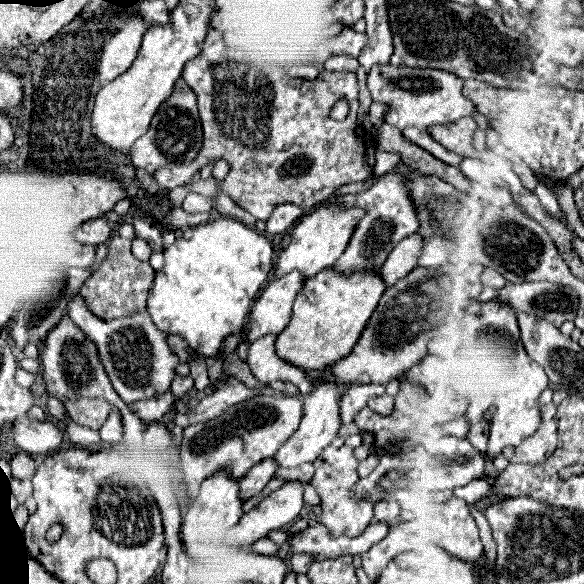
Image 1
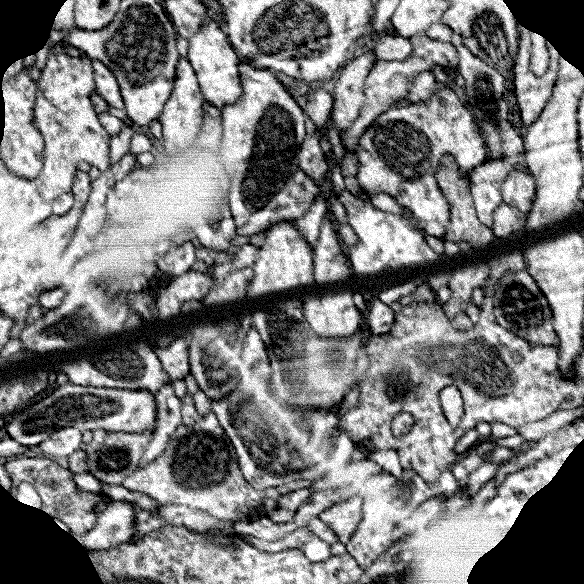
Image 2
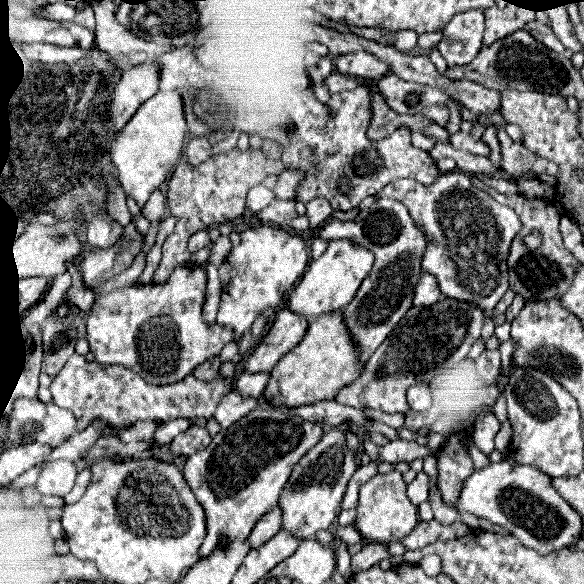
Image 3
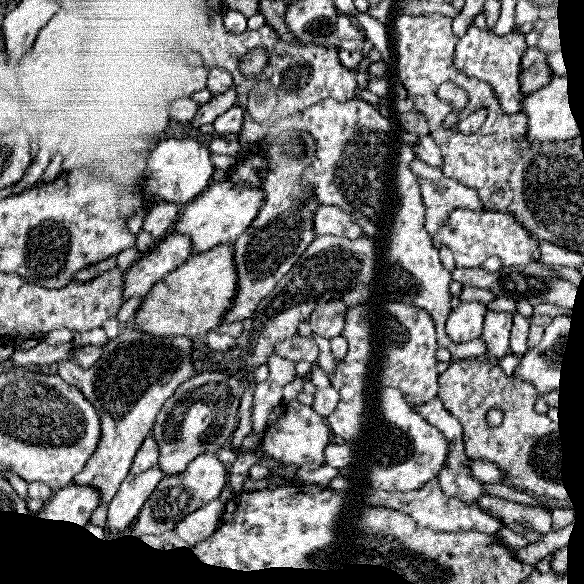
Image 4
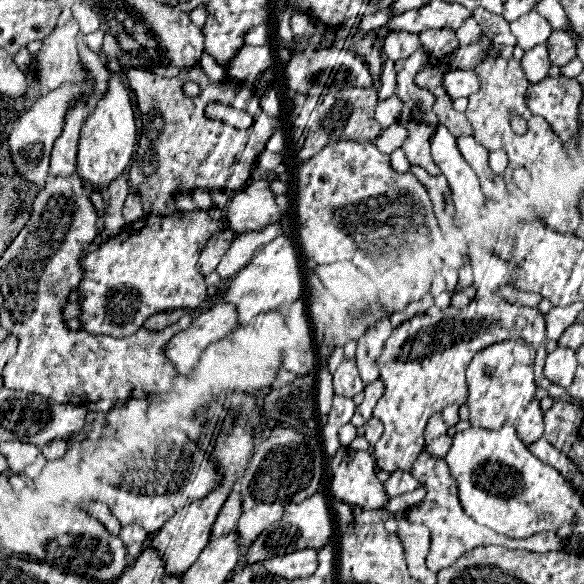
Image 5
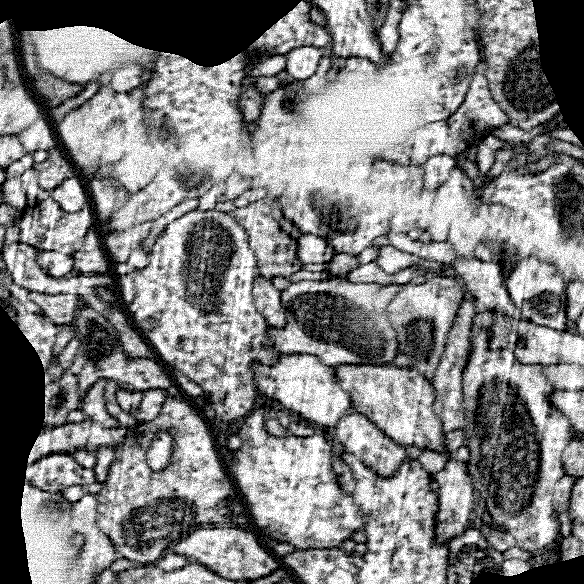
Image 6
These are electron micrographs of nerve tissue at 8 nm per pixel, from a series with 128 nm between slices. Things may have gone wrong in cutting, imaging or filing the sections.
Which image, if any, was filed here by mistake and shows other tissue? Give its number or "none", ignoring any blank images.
none

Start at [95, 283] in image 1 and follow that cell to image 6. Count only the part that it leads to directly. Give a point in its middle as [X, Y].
[209, 481]

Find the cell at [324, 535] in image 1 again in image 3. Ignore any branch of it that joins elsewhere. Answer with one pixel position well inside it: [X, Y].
[426, 533]

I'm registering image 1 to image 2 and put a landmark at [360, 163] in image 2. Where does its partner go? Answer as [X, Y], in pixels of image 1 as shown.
[164, 370]

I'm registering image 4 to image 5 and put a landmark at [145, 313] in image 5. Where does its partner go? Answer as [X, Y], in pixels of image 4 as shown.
[70, 256]

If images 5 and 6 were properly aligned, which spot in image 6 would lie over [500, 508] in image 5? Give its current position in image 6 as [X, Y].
[451, 76]

